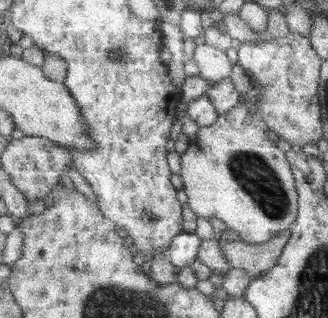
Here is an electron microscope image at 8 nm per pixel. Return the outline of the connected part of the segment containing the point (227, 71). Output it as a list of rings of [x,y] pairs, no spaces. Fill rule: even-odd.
[[[198,41],[192,59],[199,68],[200,75],[211,84],[229,78],[233,72],[233,64],[229,62],[227,52]]]

